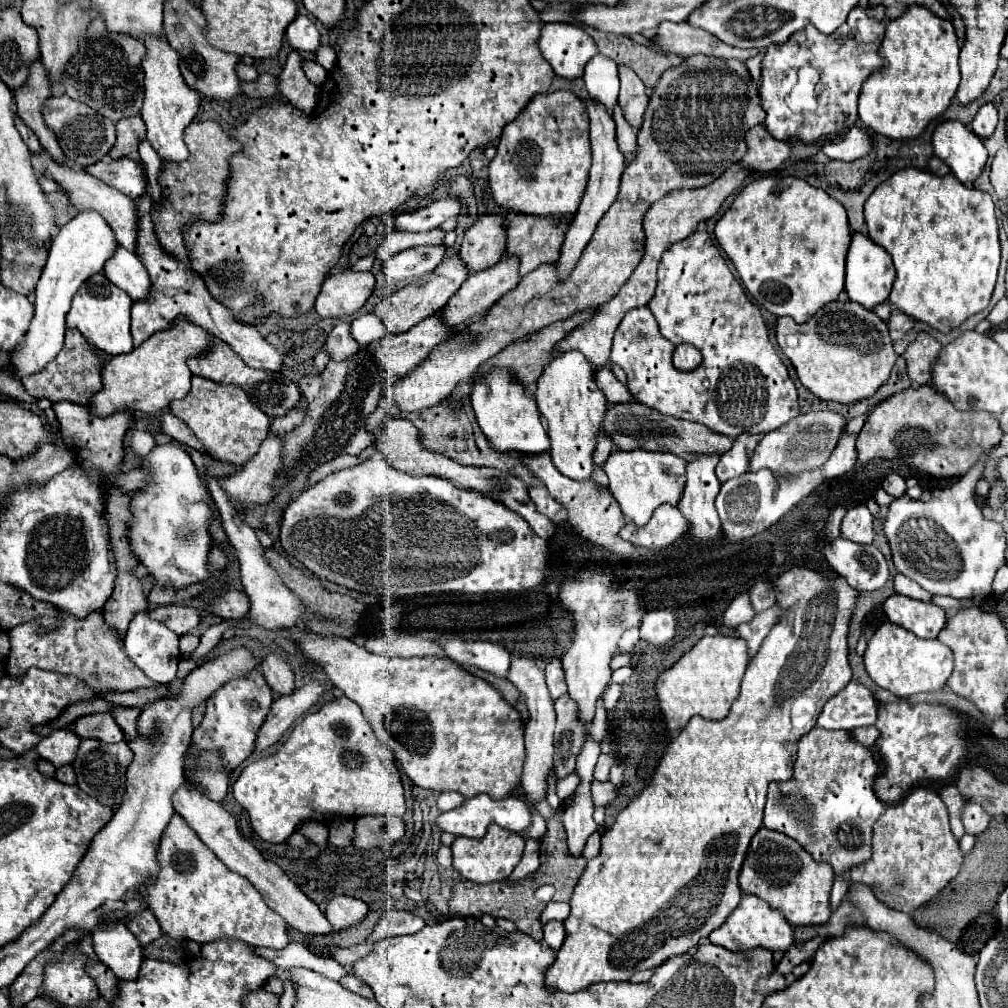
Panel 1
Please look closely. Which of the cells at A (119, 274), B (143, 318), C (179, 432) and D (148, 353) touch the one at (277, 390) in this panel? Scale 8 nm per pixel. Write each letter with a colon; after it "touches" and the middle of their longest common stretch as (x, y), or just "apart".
A: apart
B: touches (243, 359)
C: apart
D: touches (199, 357)

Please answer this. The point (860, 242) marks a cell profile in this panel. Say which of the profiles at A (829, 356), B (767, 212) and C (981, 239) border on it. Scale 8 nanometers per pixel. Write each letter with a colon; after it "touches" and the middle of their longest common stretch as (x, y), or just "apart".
A: touches (860, 304)
B: touches (845, 261)
C: touches (890, 257)

